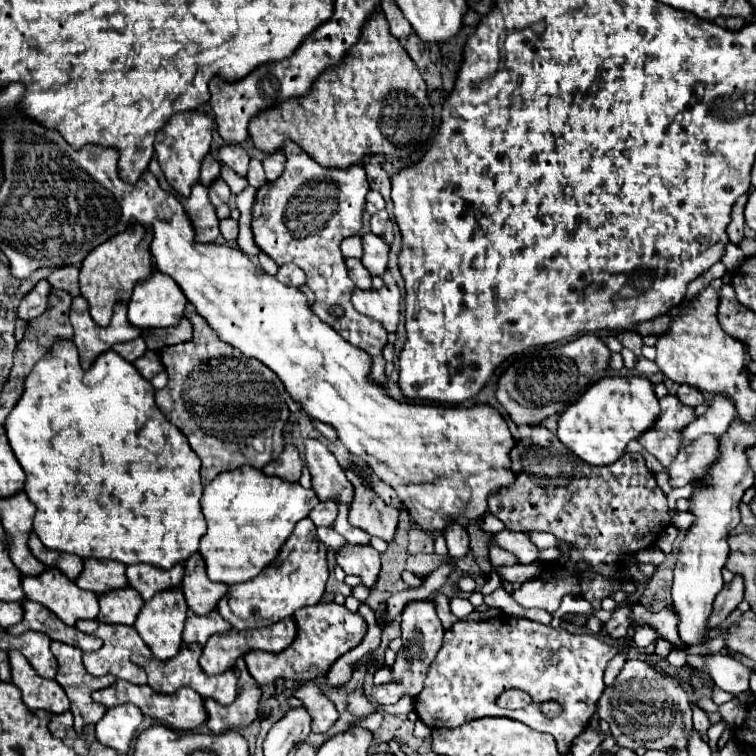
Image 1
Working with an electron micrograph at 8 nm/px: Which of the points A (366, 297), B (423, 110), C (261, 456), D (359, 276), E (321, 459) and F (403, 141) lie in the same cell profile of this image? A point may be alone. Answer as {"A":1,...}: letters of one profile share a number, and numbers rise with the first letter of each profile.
{"A":1,"B":2,"C":3,"D":4,"E":5,"F":2}

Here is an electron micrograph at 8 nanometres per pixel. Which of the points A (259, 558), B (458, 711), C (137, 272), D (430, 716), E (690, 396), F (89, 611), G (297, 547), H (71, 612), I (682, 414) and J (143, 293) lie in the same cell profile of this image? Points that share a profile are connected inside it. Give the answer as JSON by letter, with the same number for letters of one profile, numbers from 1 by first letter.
{"A":1,"B":2,"C":3,"D":2,"E":4,"F":5,"G":6,"H":5,"I":7,"J":8}

